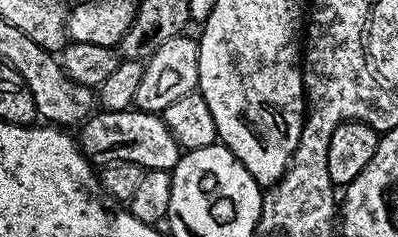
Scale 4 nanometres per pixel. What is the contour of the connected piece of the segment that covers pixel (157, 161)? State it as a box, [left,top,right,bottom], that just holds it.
[80,110,183,172]

